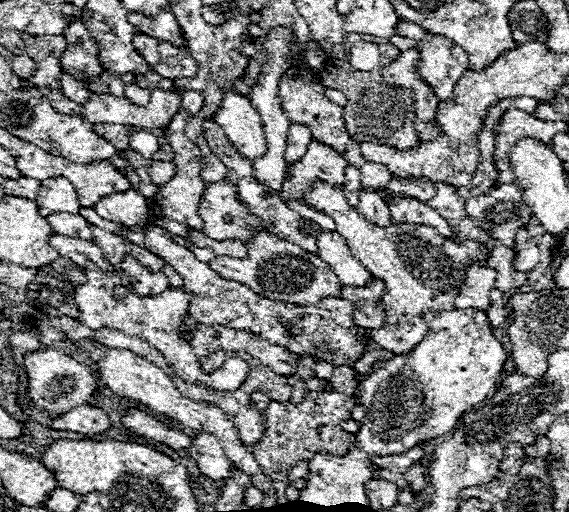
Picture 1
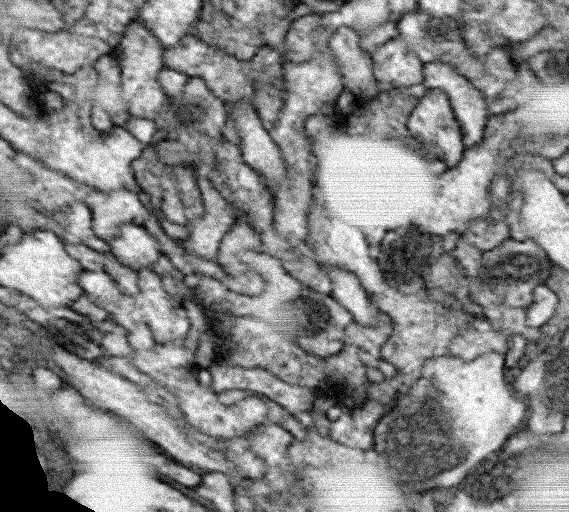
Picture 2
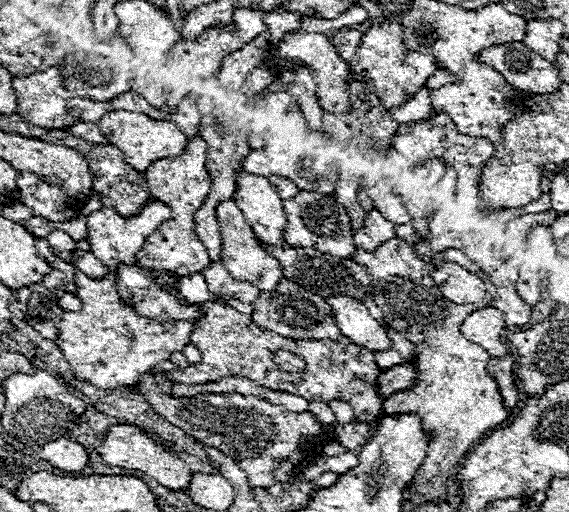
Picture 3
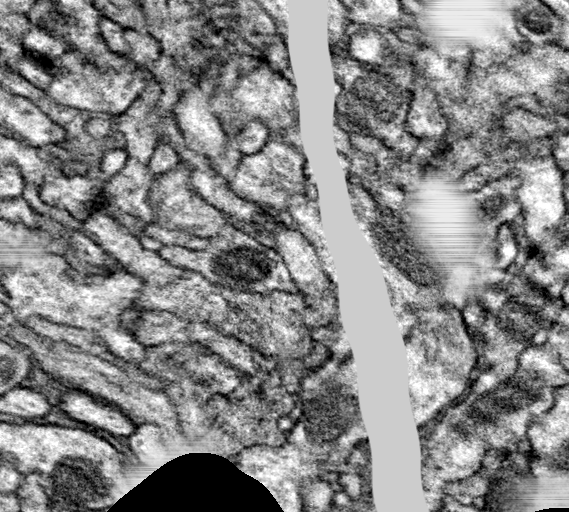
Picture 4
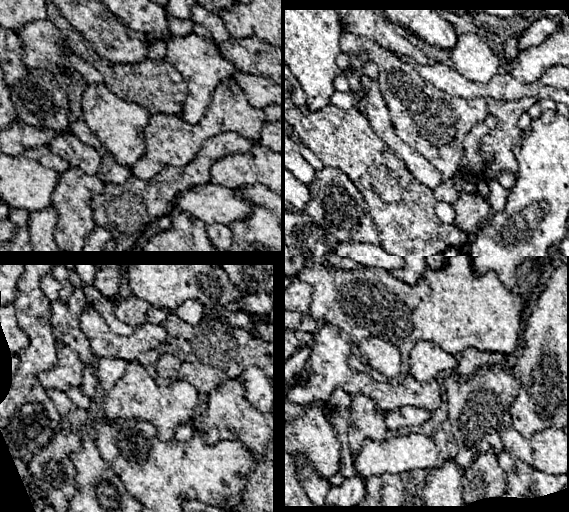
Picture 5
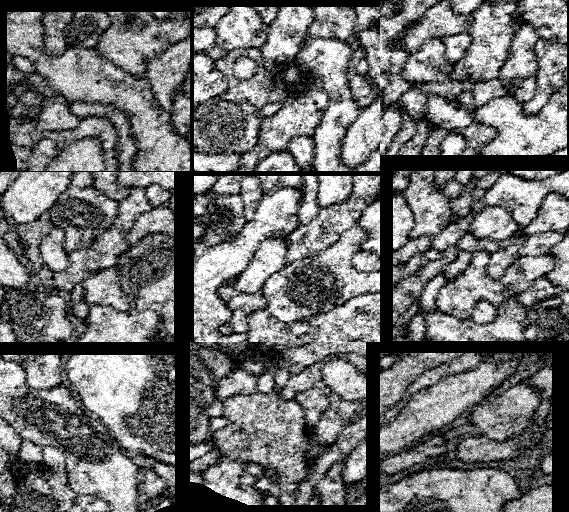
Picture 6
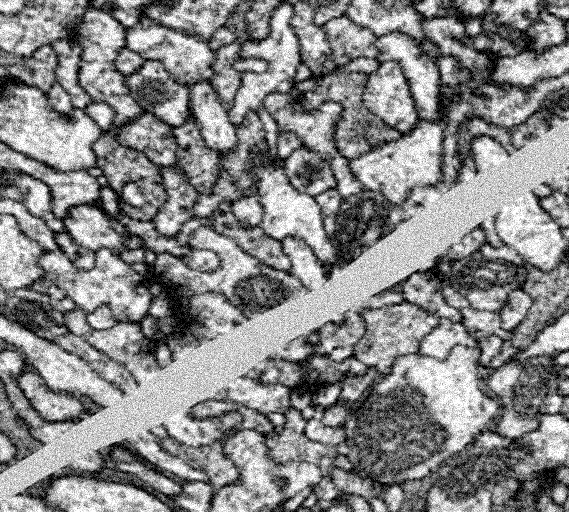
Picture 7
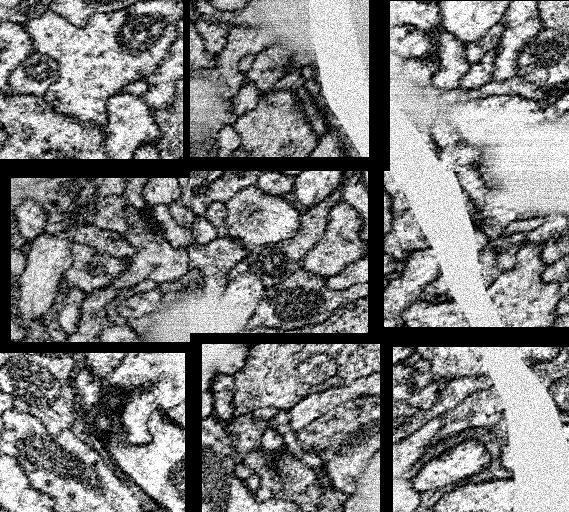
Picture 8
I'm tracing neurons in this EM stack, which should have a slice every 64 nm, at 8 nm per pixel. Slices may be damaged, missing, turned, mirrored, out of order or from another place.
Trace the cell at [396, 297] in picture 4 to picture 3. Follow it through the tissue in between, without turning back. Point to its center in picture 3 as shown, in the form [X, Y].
[457, 399]

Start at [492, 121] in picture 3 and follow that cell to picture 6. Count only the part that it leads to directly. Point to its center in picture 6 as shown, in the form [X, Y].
[135, 36]

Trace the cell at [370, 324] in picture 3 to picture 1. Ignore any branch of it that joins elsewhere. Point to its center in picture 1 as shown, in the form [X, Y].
[332, 246]

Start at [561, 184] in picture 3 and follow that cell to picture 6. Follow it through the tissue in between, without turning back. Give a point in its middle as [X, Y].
[45, 150]

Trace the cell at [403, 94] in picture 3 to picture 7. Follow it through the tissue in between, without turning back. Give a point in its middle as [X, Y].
[348, 42]

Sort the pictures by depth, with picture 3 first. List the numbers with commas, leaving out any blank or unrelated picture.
3, 5, 8, 4, 1, 6, 2, 7

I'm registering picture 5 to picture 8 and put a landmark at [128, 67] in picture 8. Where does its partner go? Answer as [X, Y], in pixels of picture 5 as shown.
[166, 441]

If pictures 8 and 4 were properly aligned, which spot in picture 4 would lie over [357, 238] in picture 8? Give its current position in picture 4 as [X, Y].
[168, 199]

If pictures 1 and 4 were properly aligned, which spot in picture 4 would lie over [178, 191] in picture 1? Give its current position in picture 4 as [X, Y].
[127, 179]

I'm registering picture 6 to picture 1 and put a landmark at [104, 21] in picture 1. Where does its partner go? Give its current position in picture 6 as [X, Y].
[498, 23]

